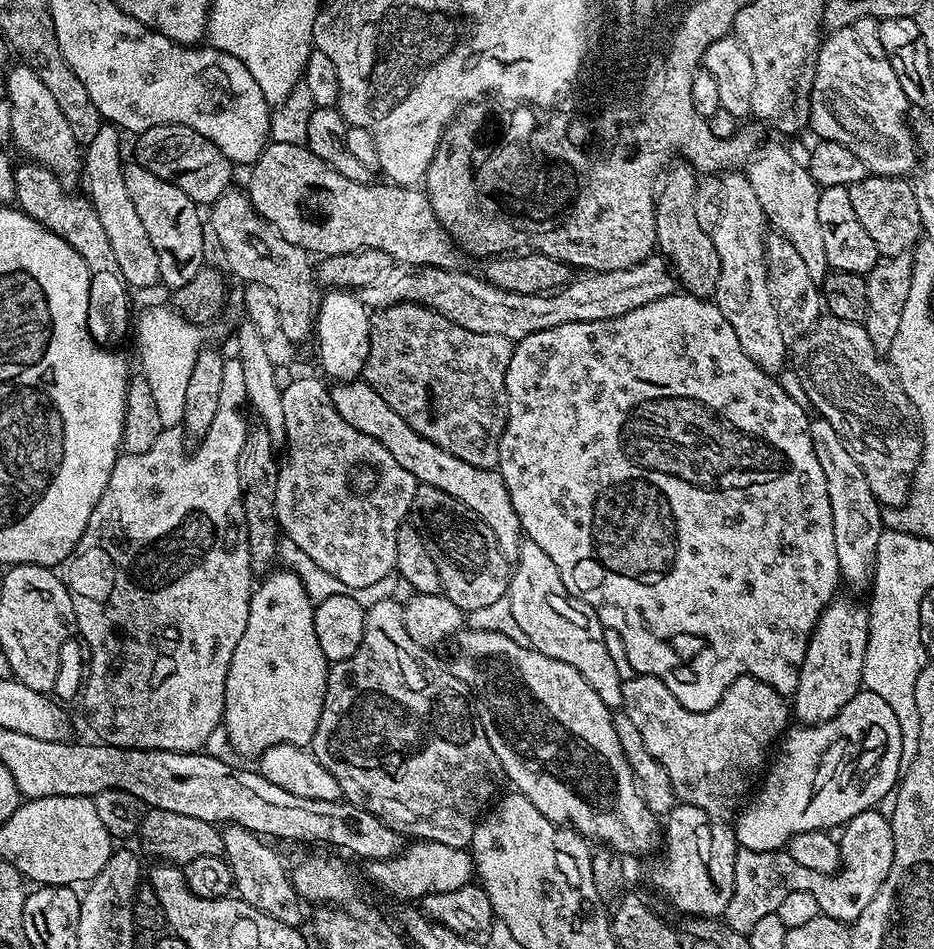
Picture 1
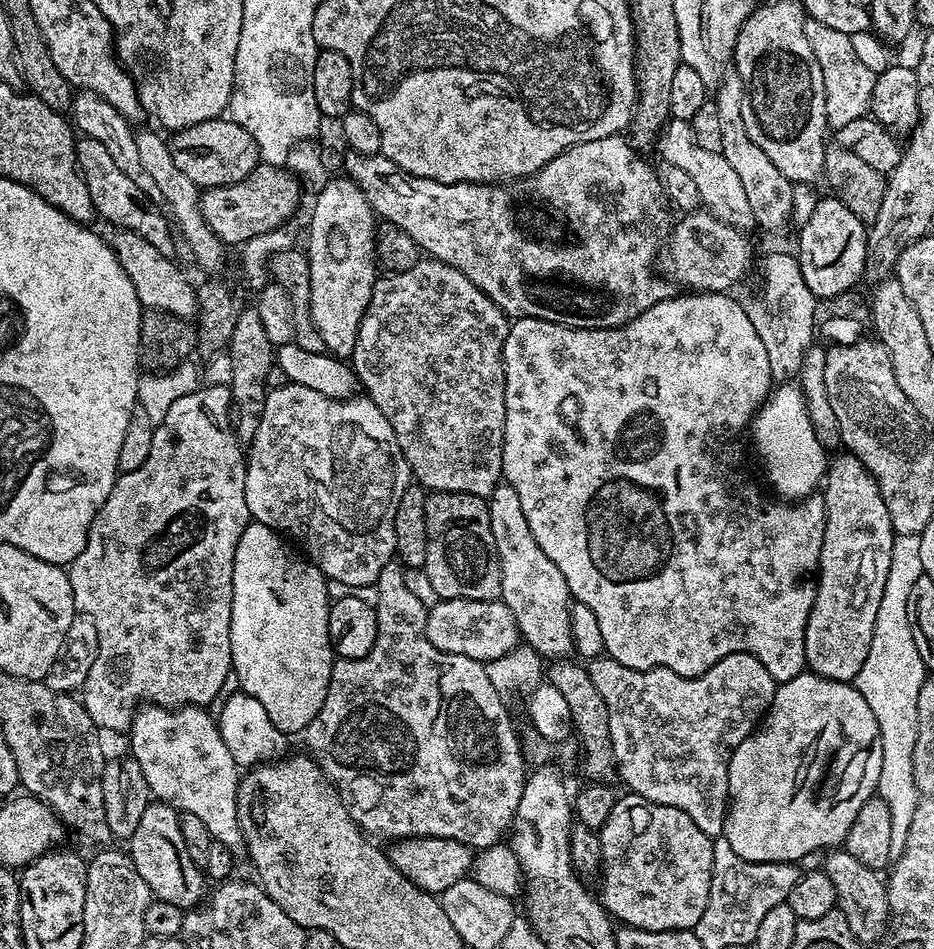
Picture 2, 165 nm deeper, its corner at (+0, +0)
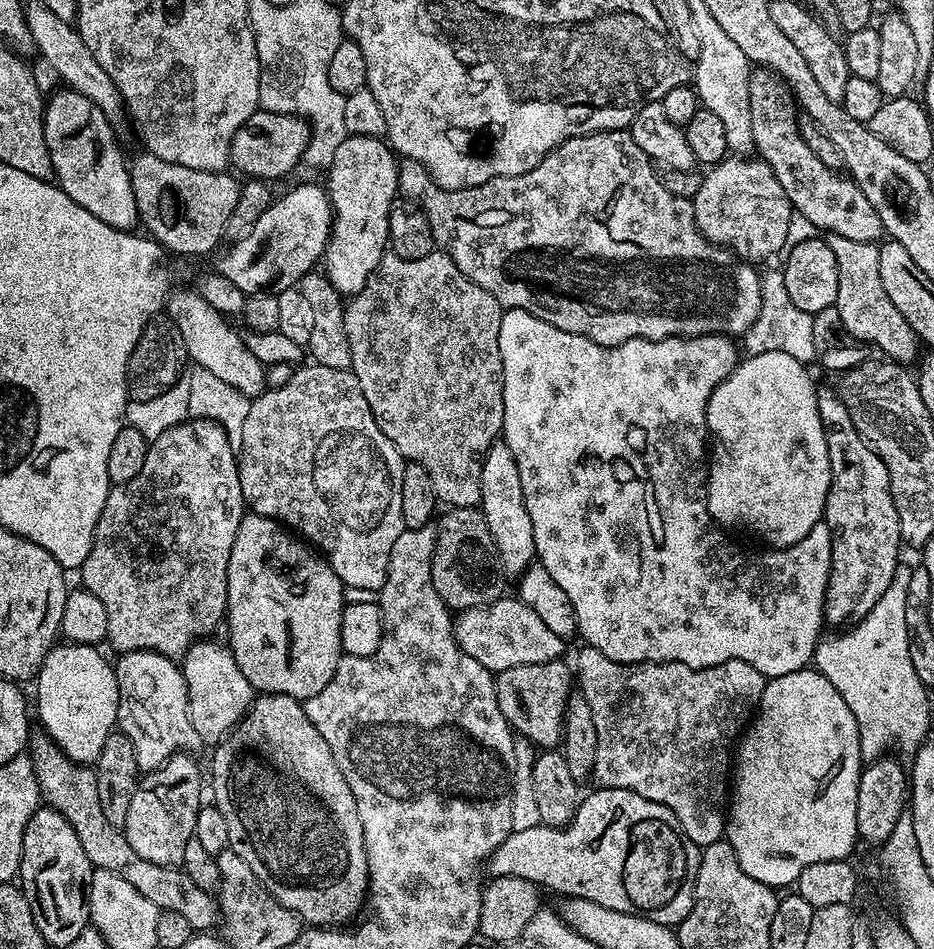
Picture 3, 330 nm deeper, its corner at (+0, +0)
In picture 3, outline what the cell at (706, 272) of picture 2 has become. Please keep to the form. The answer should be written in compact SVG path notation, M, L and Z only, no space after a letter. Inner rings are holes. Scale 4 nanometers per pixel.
M732 154L711 165L703 173L702 186L698 186L698 194L691 201L694 222L706 239L727 248L745 262L757 262L785 251L794 209L768 163L759 158L750 159Z

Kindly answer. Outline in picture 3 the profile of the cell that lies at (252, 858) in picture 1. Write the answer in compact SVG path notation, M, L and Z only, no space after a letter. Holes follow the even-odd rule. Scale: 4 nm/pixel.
M139 648L115 657L120 705L116 722L119 731L134 742L134 754L141 773L152 772L169 756L188 754L201 747L194 722L190 722L186 678L181 665L171 656Z

